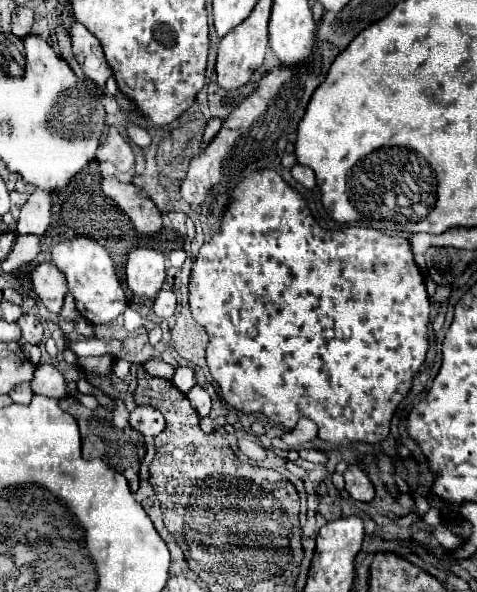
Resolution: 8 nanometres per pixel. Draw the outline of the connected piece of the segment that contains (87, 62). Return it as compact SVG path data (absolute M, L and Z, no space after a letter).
M72 21L70 37L72 37L74 57L80 63L84 75L88 79L94 79L100 88L104 88L106 79L112 77L112 71L110 71L110 65L106 63L106 57L98 39L78 21Z

